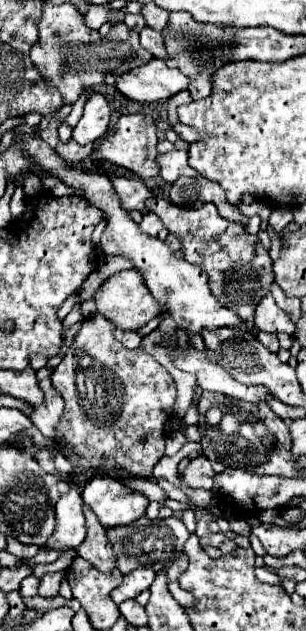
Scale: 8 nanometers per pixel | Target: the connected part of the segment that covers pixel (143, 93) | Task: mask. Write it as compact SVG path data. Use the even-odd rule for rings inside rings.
M153 58L145 66L133 68L131 72L117 78L117 90L137 102L159 102L187 90L189 78L177 68L169 68L165 60Z

